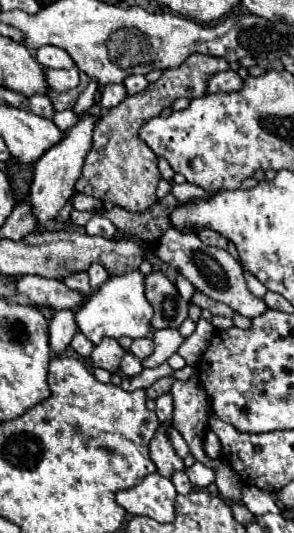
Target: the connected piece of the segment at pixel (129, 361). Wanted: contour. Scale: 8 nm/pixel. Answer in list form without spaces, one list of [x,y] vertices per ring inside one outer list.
[[[127,352],[127,354],[123,356],[123,360],[121,360],[121,372],[123,372],[125,376],[133,378],[133,376],[141,374],[141,370],[143,370],[141,360],[139,360],[139,358],[135,358],[131,352]]]

